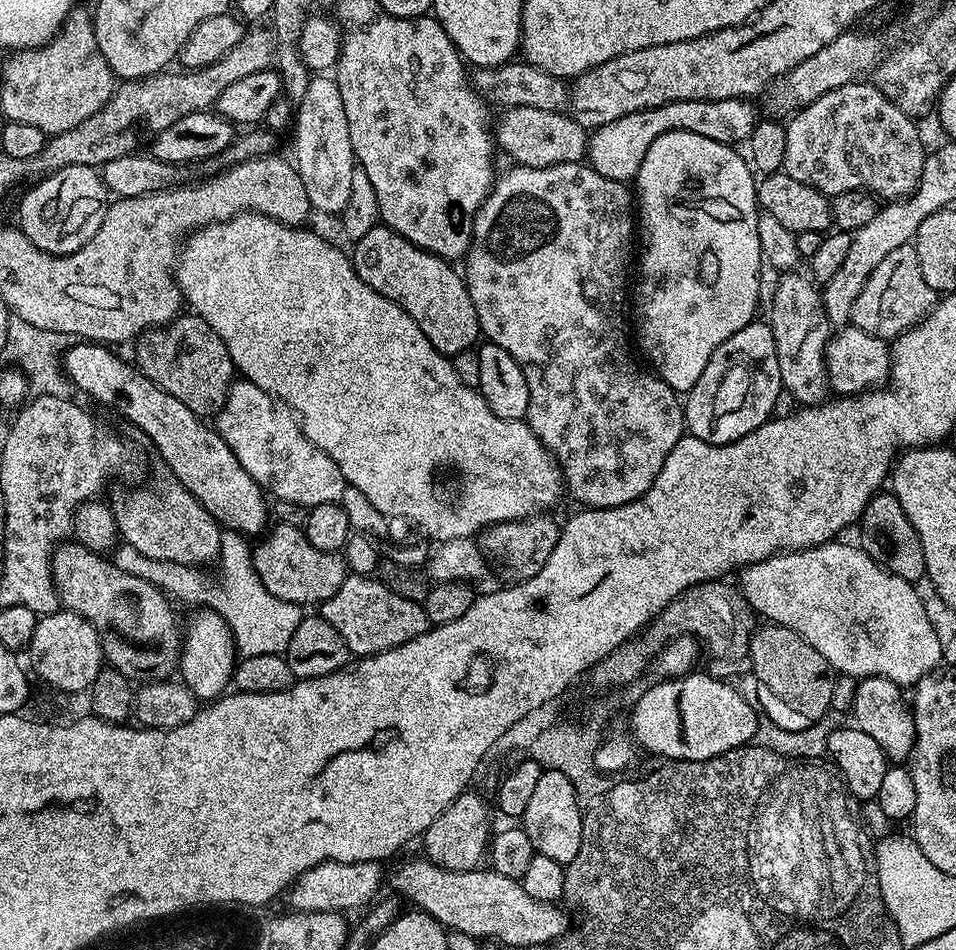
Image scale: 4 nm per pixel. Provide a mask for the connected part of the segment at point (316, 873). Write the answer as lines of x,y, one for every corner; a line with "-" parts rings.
327,860
318,866
314,866
310,870
306,870
306,874
302,874
293,882
291,888
286,893
286,899
292,903
291,907
297,912
339,912
348,914
351,908
363,909
365,906
373,903
376,891
380,888
380,883
385,883
386,868
383,863
371,860
370,862
334,862

